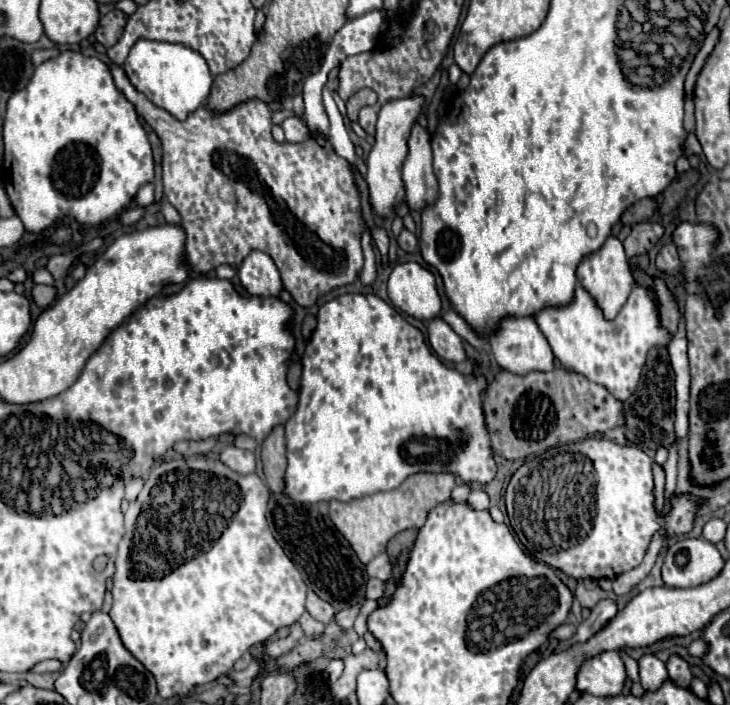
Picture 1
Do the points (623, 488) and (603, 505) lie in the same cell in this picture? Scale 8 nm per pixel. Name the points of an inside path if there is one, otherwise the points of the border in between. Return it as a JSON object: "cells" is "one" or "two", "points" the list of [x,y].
{"cells":"one","points":[[613,498]]}

